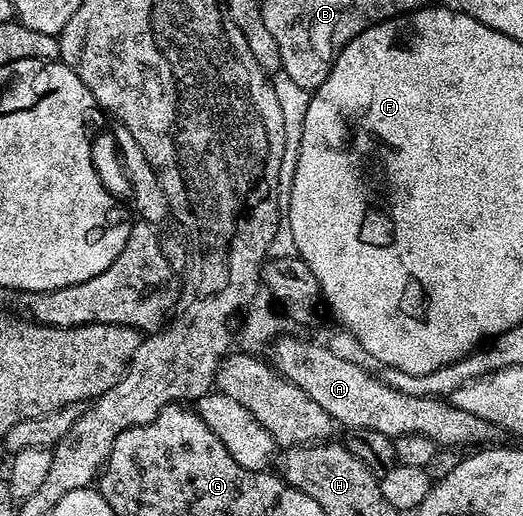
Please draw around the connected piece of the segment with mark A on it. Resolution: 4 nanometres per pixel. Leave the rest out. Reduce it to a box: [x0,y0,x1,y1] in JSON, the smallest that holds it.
[270,334,501,450]

